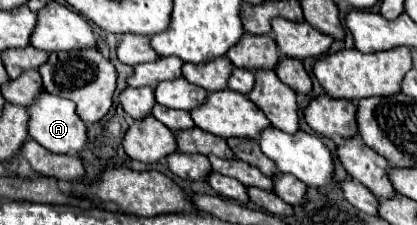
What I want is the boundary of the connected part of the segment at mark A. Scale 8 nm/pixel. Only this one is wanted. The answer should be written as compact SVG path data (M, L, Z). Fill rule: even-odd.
M42 92L30 106L28 106L28 136L32 140L36 140L38 144L42 144L46 150L54 152L54 154L74 154L78 150L82 150L82 146L86 144L88 136L86 136L86 124L80 120L80 116L76 116L76 108L70 100L62 98L62 96L52 96L48 92Z

